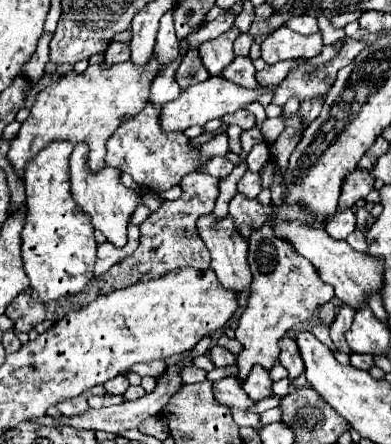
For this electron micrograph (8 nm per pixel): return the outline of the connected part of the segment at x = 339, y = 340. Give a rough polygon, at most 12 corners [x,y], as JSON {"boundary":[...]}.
{"boundary":[[341,305],[331,325],[331,339],[343,353],[349,349],[345,333],[353,323],[351,307]]}

